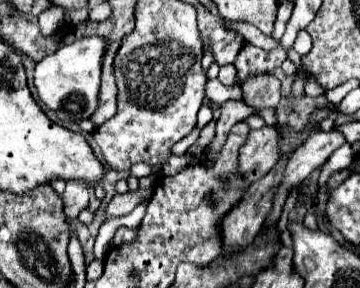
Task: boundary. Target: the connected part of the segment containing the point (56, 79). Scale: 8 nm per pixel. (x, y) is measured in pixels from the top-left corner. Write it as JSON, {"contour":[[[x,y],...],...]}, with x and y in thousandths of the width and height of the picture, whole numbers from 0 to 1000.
{"contour":[[[261,122],[172,156],[161,177],[100,219],[94,295],[106,309],[106,330],[144,385],[161,392],[172,420],[211,427],[244,413],[261,392],[261,372],[272,365],[289,191],[294,191],[294,142]]]}

